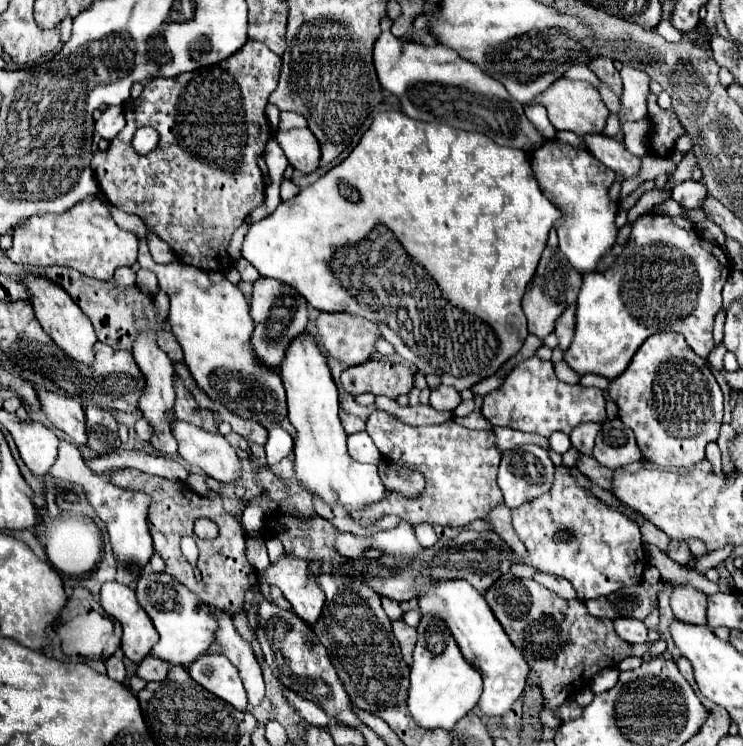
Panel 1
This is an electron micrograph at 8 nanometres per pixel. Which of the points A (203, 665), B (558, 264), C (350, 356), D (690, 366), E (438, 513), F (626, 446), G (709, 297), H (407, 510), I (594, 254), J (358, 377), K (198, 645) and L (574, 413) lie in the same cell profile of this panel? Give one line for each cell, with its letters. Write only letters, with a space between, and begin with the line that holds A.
A
B
C
D
E H
F
G
I
J
K
L

